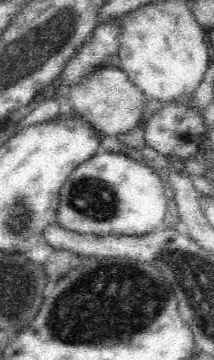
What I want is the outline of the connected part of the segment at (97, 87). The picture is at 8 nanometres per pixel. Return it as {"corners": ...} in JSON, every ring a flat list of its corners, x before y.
{"corners":[[117,65,100,67,82,77,68,93,75,114,94,127,98,135,116,138,134,130,142,120,145,94,130,82,128,75]]}

